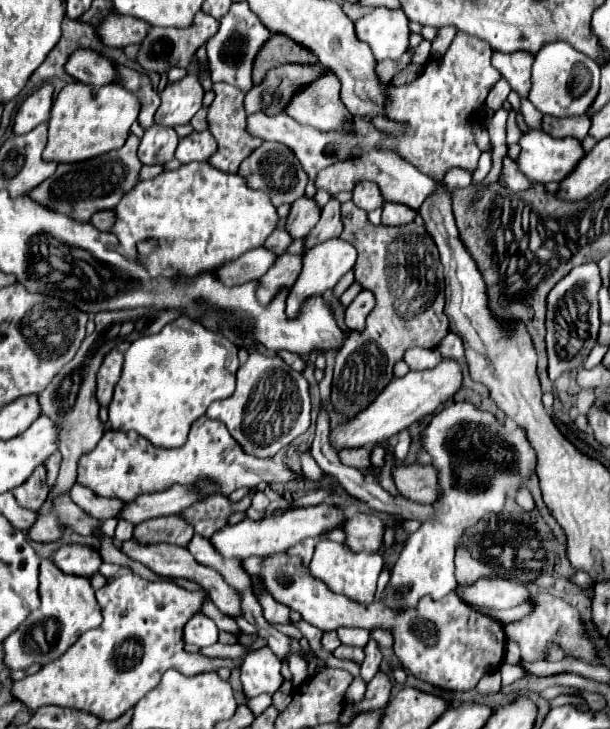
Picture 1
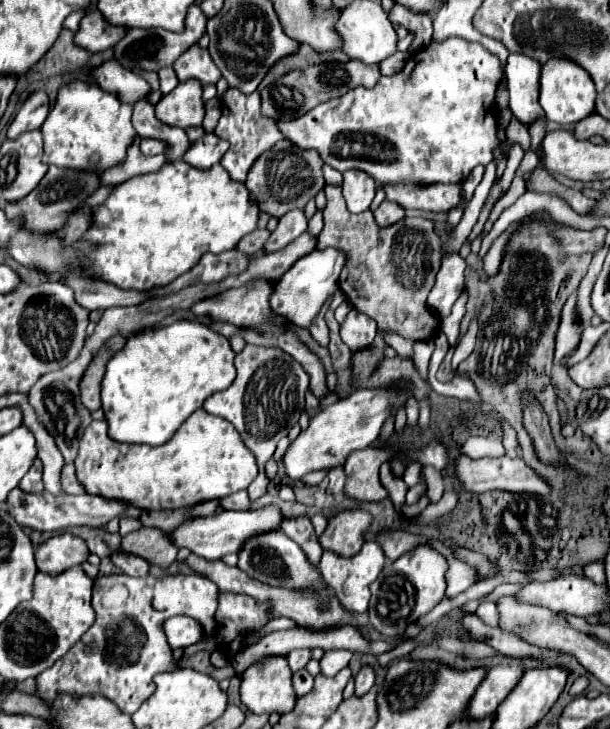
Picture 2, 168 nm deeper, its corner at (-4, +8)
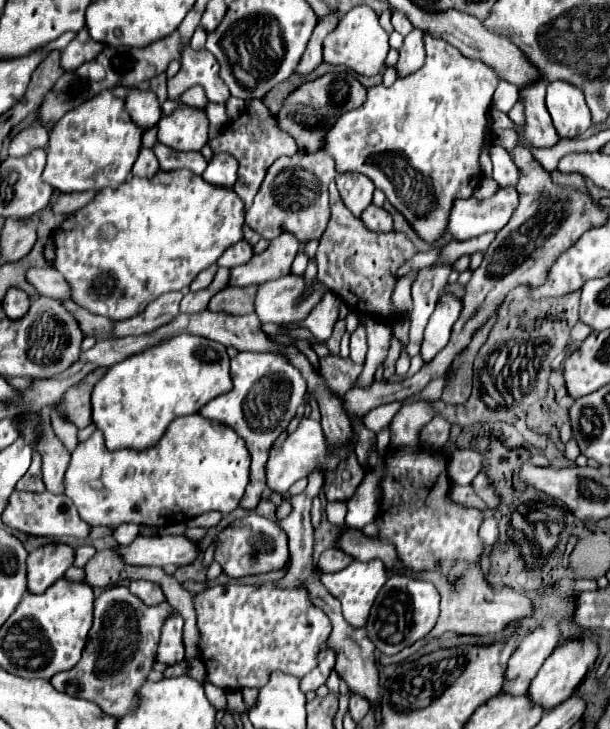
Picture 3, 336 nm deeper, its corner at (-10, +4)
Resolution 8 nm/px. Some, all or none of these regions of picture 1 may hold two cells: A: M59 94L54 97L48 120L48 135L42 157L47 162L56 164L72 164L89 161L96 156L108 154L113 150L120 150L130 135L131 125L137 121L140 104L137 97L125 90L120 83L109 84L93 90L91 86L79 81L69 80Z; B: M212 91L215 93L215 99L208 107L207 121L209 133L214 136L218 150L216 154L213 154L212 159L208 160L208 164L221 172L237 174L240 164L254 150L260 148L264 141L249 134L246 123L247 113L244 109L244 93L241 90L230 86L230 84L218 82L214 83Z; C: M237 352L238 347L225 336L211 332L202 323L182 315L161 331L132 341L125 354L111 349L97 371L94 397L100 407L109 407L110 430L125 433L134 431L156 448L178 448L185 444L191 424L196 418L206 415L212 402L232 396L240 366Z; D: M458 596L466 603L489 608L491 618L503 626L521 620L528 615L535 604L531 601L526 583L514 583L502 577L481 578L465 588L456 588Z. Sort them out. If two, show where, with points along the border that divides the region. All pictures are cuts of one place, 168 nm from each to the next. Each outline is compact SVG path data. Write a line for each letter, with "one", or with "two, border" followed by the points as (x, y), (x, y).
A: one
B: one
C: two, border (124, 354), (121, 359), (120, 374), (113, 387), (112, 397), (108, 405)
D: two, border (530, 601), (518, 603), (505, 609), (495, 609), (492, 607), (490, 609)

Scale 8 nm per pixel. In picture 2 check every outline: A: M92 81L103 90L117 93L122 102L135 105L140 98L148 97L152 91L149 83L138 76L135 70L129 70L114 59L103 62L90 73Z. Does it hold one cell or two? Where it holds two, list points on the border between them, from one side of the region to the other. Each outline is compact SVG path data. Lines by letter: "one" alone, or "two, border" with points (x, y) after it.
A: one

